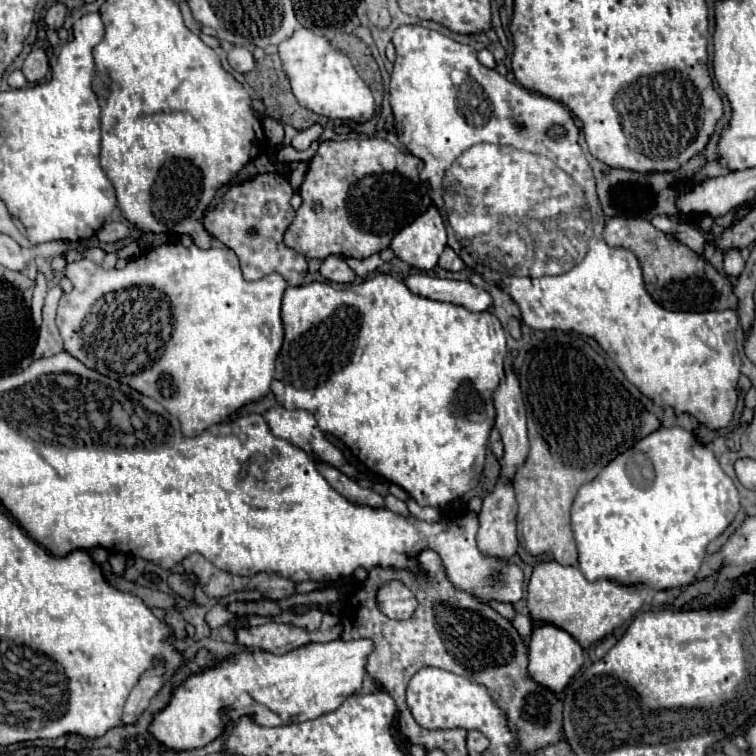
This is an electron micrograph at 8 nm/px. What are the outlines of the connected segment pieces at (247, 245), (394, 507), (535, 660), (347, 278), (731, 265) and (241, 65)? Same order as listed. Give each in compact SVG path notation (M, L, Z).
M263 173L241 185L231 187L221 203L211 213L207 213L203 221L205 229L237 253L243 277L247 281L279 273L289 285L303 283L303 277L307 273L307 259L283 243L283 233L295 217L295 209L289 203L291 195L293 189L285 175Z
M387 493L387 495L385 495L385 505L387 505L391 511L395 511L395 513L409 515L409 511L407 511L407 505L405 505L401 499L397 499L395 495L391 495L391 493Z
M541 623L533 629L533 637L529 641L529 673L539 685L549 687L551 691L563 691L563 687L581 669L581 665L583 649L571 633L553 623Z
M329 255L323 259L319 273L327 279L327 281L335 281L335 283L351 283L355 279L355 273L351 271L351 267L345 263L343 257L339 255Z
M731 249L725 253L725 273L731 275L731 277L739 277L743 273L743 267L745 267L745 261L741 257L741 251L737 249Z
M233 47L233 49L227 53L227 61L229 61L229 65L231 65L235 71L239 71L239 73L247 73L247 71L251 71L253 65L255 65L255 59L253 59L251 51L245 49L245 47Z

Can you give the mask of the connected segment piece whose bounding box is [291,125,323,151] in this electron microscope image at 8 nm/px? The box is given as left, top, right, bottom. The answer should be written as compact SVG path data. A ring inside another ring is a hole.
M313 125L313 127L309 127L309 129L299 131L299 133L295 135L295 139L293 139L291 145L293 145L295 149L303 151L303 149L307 149L313 141L317 141L317 139L321 137L321 133L323 133L323 127L321 127L321 125Z

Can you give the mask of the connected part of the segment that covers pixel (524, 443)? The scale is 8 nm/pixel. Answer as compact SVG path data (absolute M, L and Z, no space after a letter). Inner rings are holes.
M513 369L505 373L505 379L495 389L493 405L497 409L495 427L499 429L503 445L505 445L505 455L501 459L501 475L513 477L529 451L525 405L523 405L519 379Z

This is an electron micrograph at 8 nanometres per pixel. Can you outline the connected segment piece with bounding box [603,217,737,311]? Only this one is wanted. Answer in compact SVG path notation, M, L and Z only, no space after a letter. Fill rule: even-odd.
M613 217L605 225L605 243L609 247L623 247L637 255L643 269L643 281L653 301L669 311L723 311L737 309L737 297L727 277L719 275L705 259L695 255L679 241L669 241L663 231L655 229L647 219ZM657 259L657 275L655 275Z

